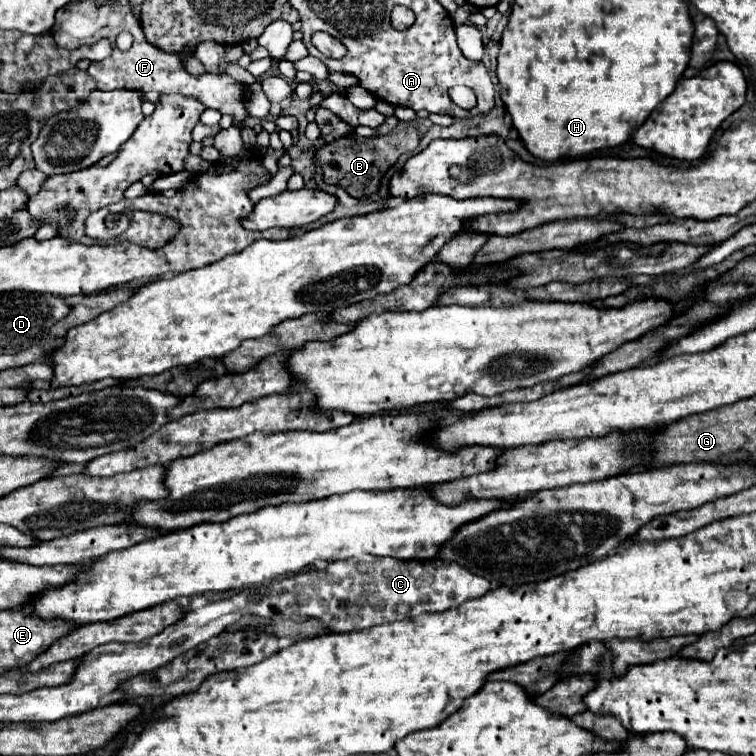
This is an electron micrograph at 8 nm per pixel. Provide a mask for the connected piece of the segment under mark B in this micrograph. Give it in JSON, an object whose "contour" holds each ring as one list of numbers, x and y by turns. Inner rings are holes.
{"contour":[[400,121,384,137,364,139,364,137,358,137,358,135,352,133,352,135,346,135,344,139,336,139,336,143,330,143,328,147,316,149,316,165,322,169,324,183,338,185,344,191,348,191,352,197,360,199,360,197,366,197,366,195,374,193,378,189,384,173,396,163,396,159,402,153,414,151,418,147,418,141,420,139,418,139,416,129,410,123]]}

